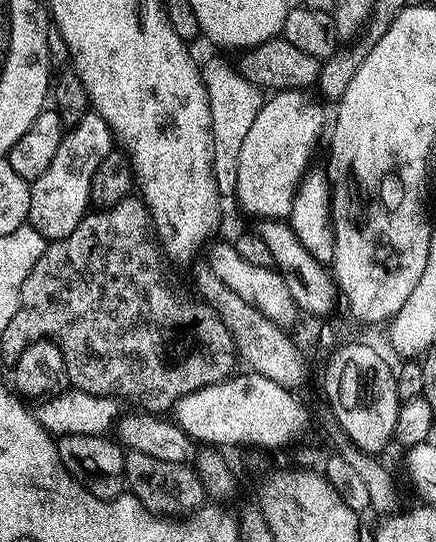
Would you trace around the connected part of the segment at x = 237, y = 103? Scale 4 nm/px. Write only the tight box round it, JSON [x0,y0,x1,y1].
[200,59,263,187]

